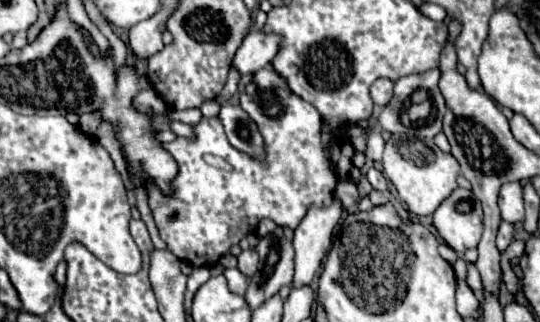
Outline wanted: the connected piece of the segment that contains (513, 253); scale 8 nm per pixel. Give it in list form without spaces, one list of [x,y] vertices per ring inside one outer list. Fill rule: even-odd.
[[[512,241],[512,245],[502,253],[502,265],[508,265],[512,257],[520,257],[524,253],[524,241]]]

